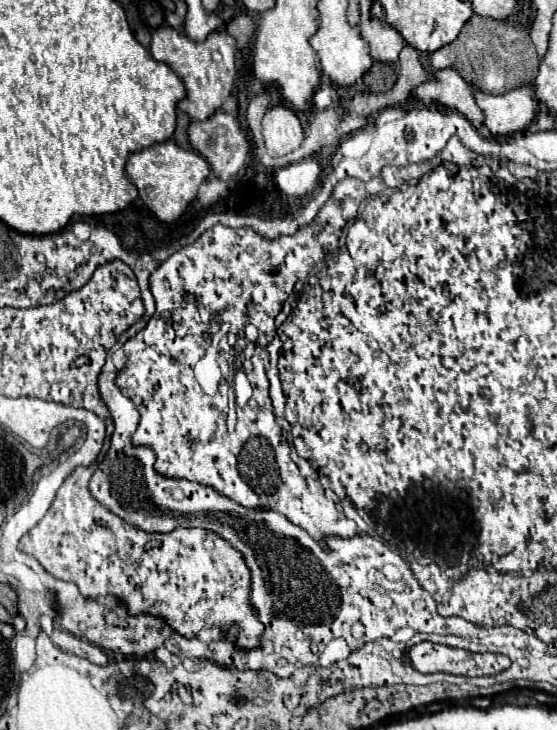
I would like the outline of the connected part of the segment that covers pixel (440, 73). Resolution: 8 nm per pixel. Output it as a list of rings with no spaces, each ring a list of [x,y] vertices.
[[[445,68],[445,70],[437,70],[431,80],[419,84],[415,88],[415,94],[425,102],[425,104],[433,104],[439,102],[443,106],[455,108],[459,114],[467,116],[467,120],[471,120],[471,124],[475,128],[479,128],[483,124],[483,112],[479,110],[479,106],[475,104],[473,98],[473,88],[471,84],[467,84],[457,70],[453,68]]]

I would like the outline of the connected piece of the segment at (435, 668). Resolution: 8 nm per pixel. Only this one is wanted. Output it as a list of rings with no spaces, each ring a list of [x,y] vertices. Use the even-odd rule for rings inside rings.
[[[421,642],[407,650],[411,666],[421,674],[449,672],[461,676],[489,676],[511,666],[511,660],[503,654],[473,654],[461,648],[445,644]]]

